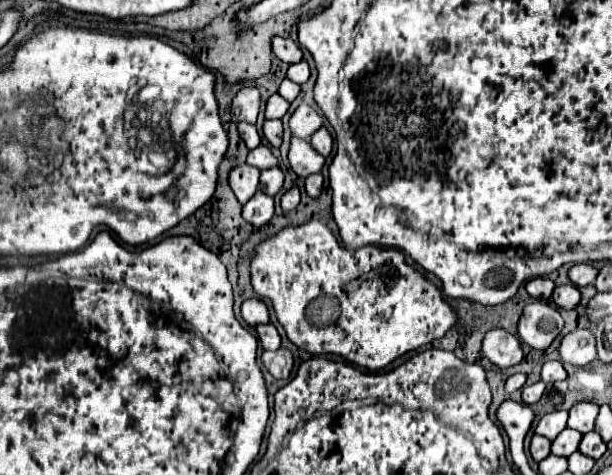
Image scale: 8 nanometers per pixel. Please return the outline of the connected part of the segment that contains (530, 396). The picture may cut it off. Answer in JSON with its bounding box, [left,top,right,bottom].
[521,381,545,405]

